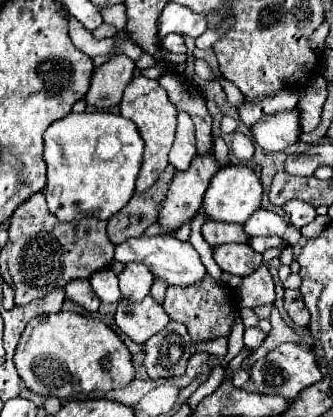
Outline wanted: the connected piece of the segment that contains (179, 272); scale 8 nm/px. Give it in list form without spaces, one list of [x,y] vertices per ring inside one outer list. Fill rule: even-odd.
[[[162,236],[130,238],[130,240],[122,242],[122,244],[116,244],[114,258],[118,262],[122,262],[122,264],[140,262],[140,264],[148,266],[152,276],[156,280],[164,280],[168,286],[188,288],[188,286],[194,286],[194,284],[202,282],[204,276],[206,276],[206,268],[202,264],[198,252],[194,250],[194,246],[190,242],[182,242],[182,240],[176,240],[176,238],[162,238]]]

